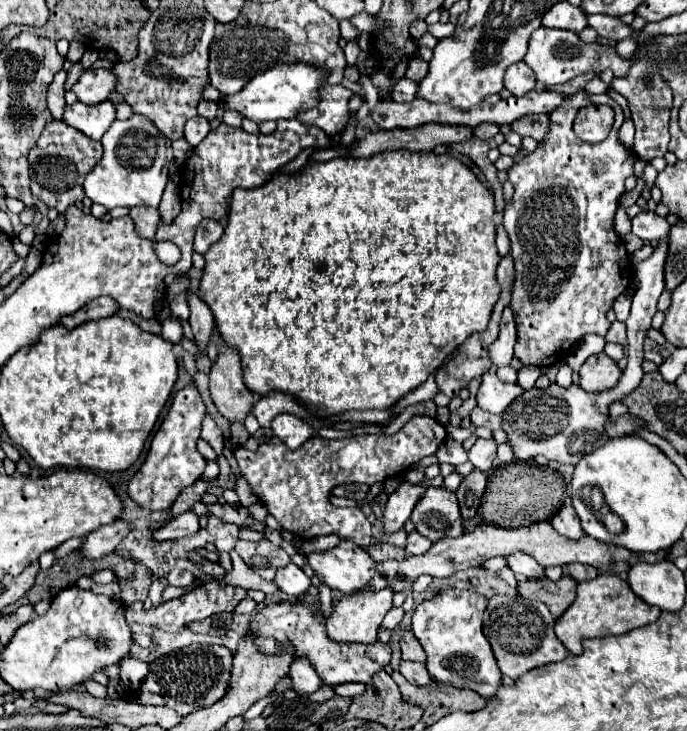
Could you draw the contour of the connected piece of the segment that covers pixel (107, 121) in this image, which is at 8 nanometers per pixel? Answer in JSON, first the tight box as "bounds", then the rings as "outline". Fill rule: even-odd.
{"bounds":[63,101,115,141],"outline":[[[77,101],[73,105],[65,105],[63,113],[63,123],[79,129],[81,133],[85,133],[95,141],[103,137],[103,133],[111,127],[113,121],[115,121],[115,105],[111,101],[93,107]]]}

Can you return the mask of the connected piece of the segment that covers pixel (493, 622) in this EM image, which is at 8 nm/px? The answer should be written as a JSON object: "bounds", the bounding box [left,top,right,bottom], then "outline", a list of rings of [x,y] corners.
{"bounds":[483,595,567,679],"outline":[[[495,595],[483,615],[483,633],[495,653],[495,661],[503,675],[517,679],[523,673],[541,667],[545,663],[561,661],[567,657],[567,649],[553,633],[555,619],[549,609],[539,601],[525,601],[519,595]]]}

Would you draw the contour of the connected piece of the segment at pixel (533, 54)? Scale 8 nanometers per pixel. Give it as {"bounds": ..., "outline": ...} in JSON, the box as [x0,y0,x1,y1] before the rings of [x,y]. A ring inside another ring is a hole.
{"bounds":[523,27,633,87],"outline":[[[539,27],[533,31],[531,41],[529,41],[529,51],[523,59],[535,73],[537,83],[545,87],[553,87],[557,83],[565,83],[585,71],[599,73],[603,69],[611,69],[617,77],[627,75],[629,67],[633,61],[623,61],[617,53],[615,47],[611,45],[601,45],[601,43],[583,43],[577,33],[569,33],[563,29],[549,29],[549,27]]]}

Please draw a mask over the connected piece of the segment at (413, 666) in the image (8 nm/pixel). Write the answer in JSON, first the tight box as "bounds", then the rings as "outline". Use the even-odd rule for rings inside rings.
{"bounds":[399,661,431,685],"outline":[[[401,661],[401,667],[399,667],[401,675],[413,683],[413,685],[427,685],[431,681],[431,677],[427,679],[427,669],[423,663],[415,663],[415,661]]]}

